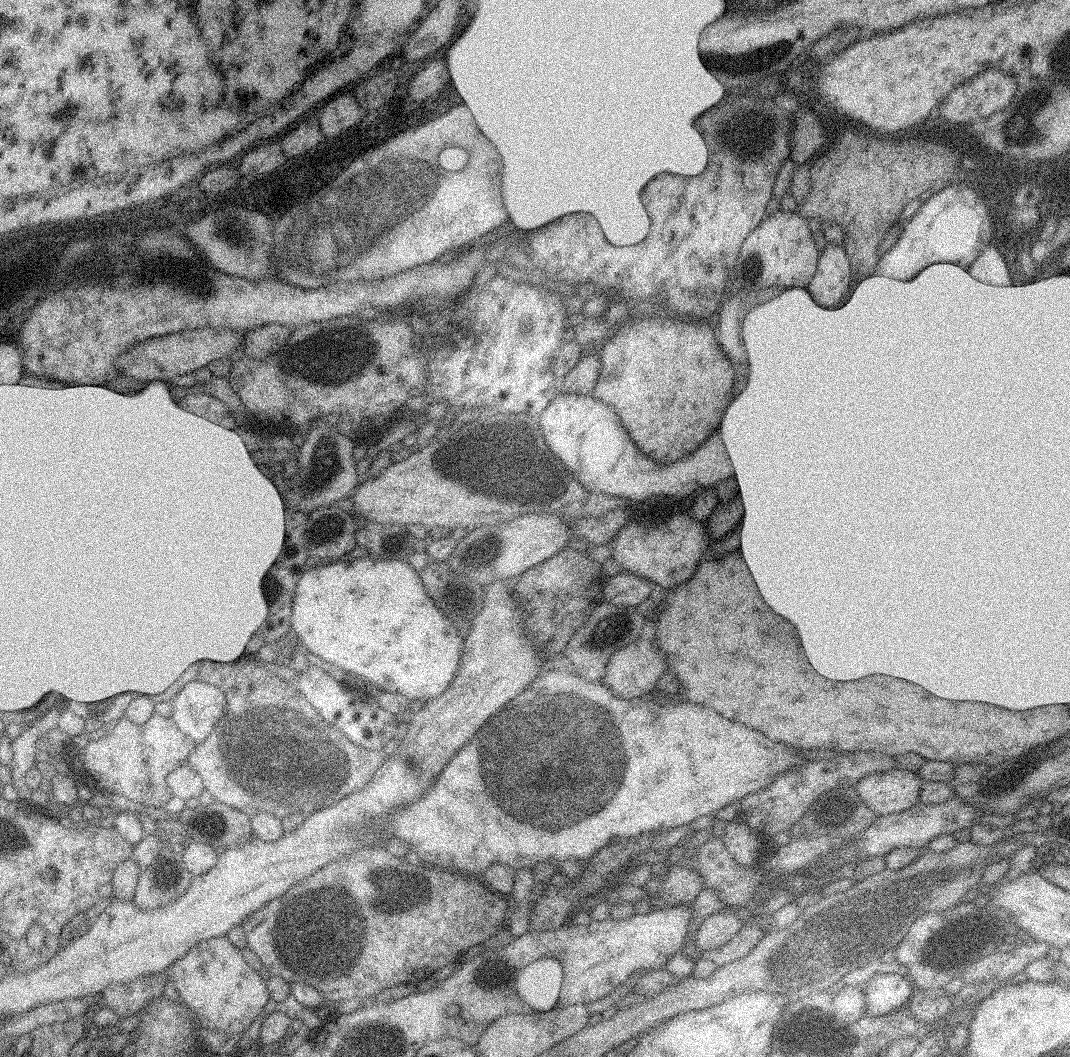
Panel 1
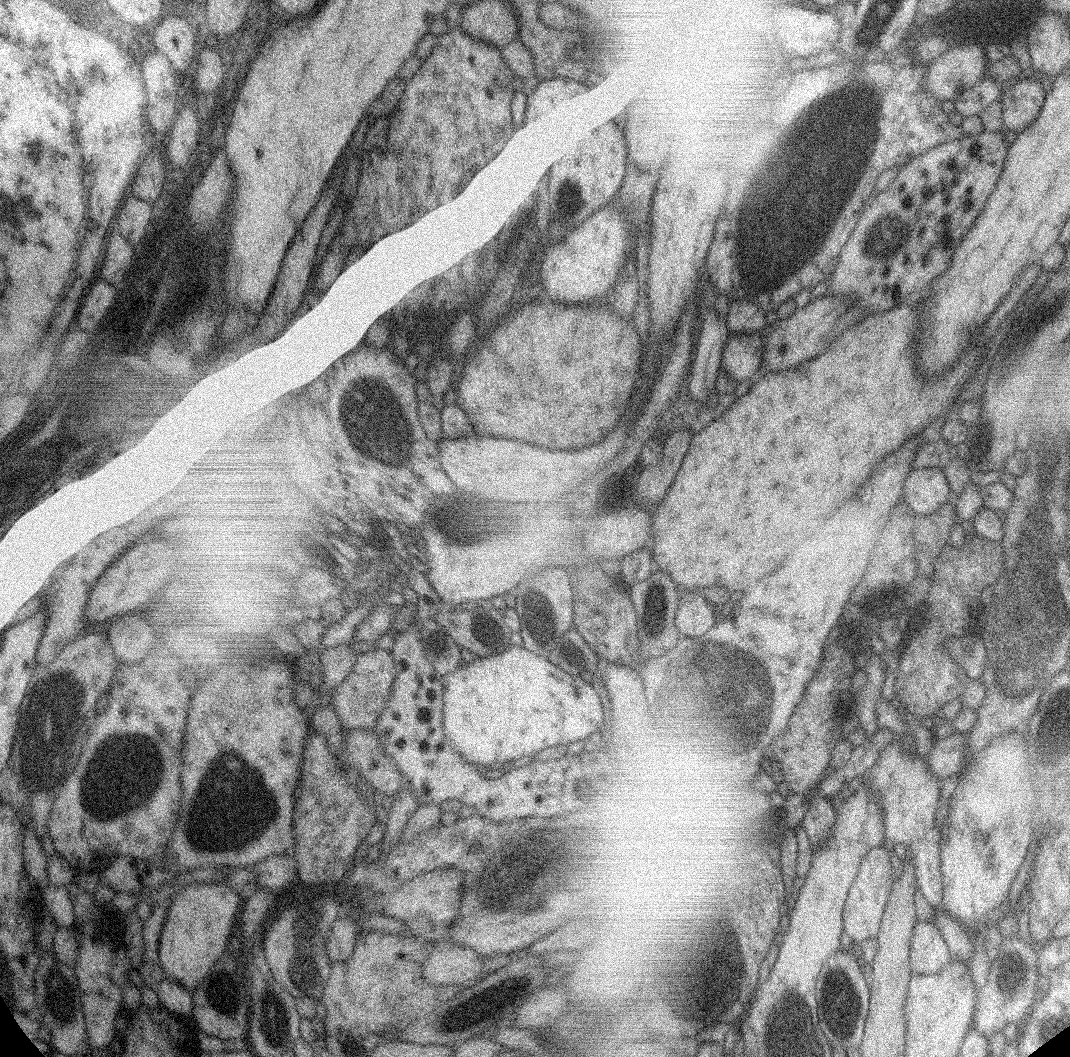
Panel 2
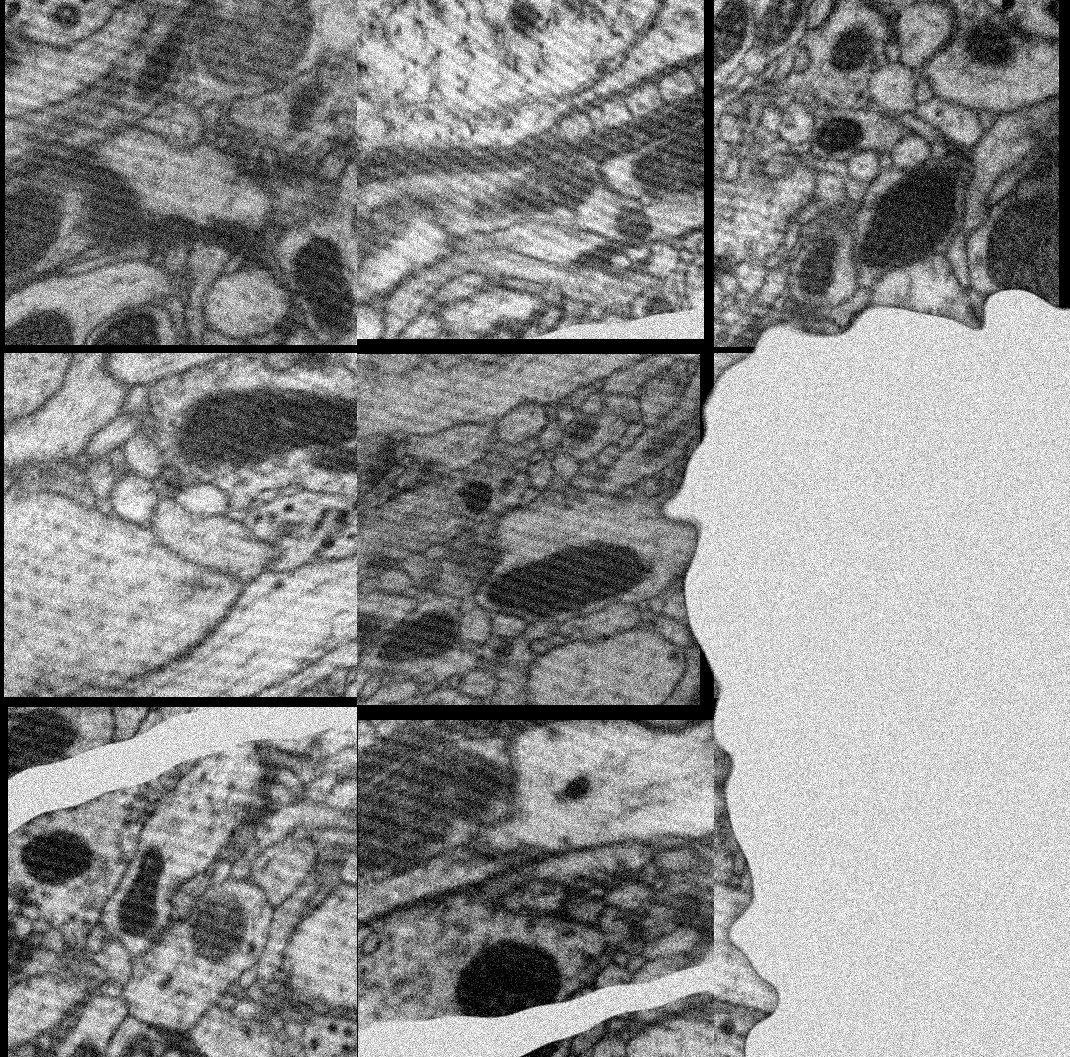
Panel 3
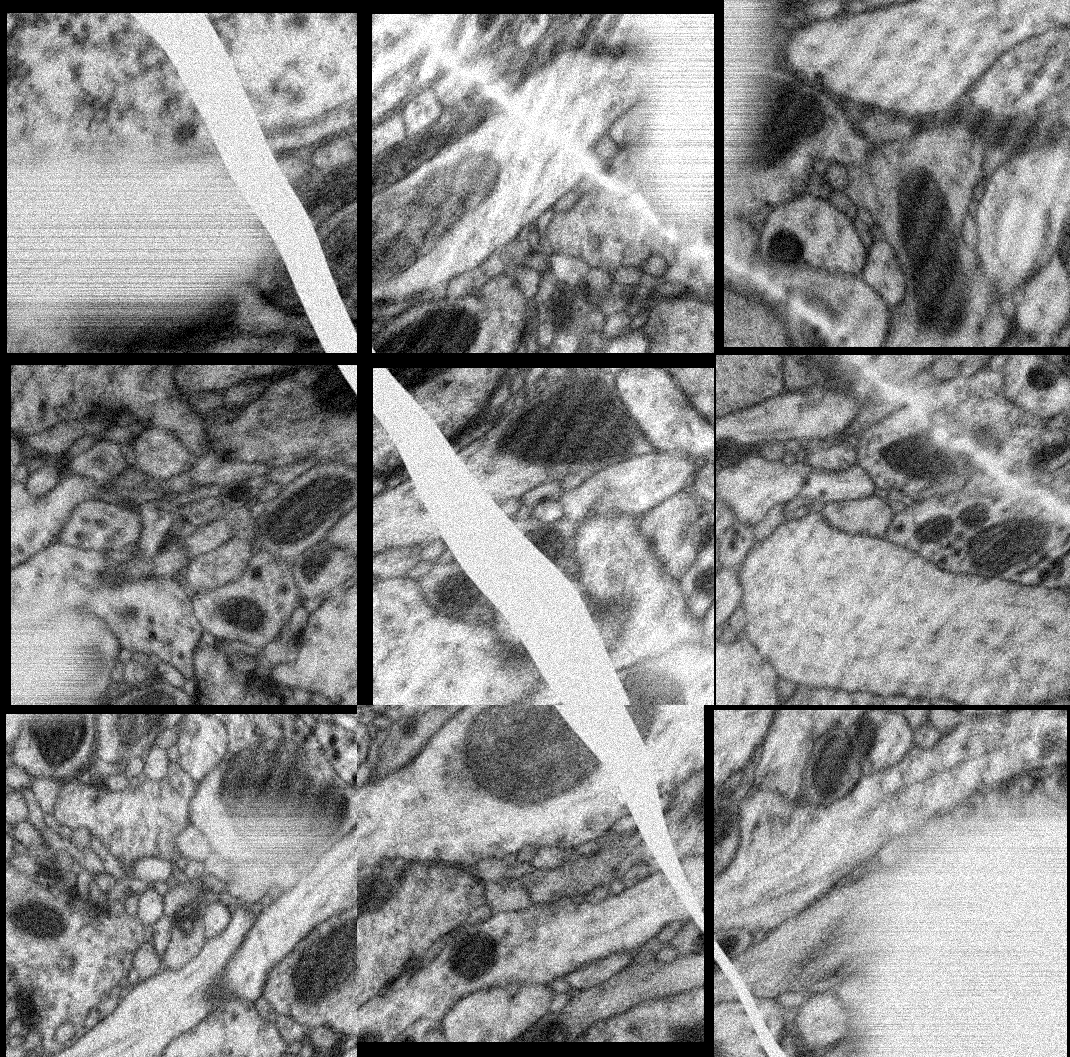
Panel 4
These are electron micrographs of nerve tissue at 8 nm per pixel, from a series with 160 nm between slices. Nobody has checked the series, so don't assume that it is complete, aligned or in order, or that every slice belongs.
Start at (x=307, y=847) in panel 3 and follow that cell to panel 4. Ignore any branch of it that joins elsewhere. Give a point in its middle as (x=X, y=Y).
(x=223, y=566)

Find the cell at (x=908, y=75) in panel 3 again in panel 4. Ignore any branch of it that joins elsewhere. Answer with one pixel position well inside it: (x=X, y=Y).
(x=193, y=844)

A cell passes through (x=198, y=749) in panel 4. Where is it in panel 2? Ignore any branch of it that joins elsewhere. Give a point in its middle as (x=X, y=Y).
(x=429, y=898)

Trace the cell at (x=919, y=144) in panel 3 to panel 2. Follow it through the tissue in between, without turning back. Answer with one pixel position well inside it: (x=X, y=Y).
(x=543, y=1010)

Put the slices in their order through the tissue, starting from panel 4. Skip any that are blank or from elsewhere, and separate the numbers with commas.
4, 1, 2, 3

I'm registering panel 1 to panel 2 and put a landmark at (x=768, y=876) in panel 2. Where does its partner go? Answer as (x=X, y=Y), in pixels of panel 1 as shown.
(x=453, y=932)

